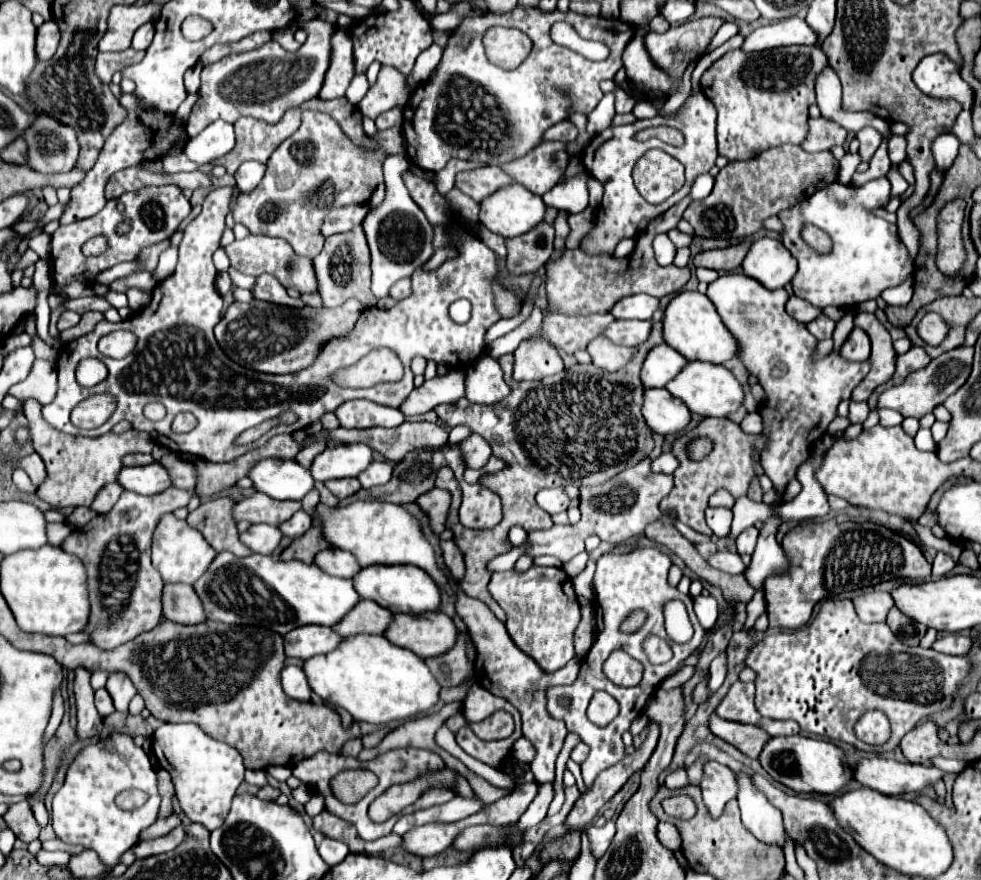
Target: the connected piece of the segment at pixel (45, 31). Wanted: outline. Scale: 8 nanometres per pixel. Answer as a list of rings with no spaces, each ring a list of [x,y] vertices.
[[[44,21],[44,25],[38,29],[36,37],[36,53],[40,61],[48,61],[60,43],[60,29],[54,21]]]

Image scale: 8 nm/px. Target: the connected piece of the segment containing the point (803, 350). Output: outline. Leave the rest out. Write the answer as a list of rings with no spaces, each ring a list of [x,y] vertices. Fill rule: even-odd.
[[[726,273],[708,285],[706,295],[738,339],[740,359],[766,391],[766,405],[760,407],[760,415],[770,443],[762,453],[762,467],[772,479],[774,489],[784,491],[788,481],[796,475],[798,465],[808,459],[812,443],[824,435],[828,423],[836,417],[840,401],[848,401],[852,389],[868,375],[870,363],[850,363],[838,353],[830,353],[822,361],[812,361],[816,337],[804,323],[786,313],[786,289],[770,291],[752,277]]]

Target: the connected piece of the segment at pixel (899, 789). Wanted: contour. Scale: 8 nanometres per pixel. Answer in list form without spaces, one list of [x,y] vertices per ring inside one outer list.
[[[862,759],[854,769],[854,779],[864,787],[884,795],[920,793],[924,787],[944,779],[944,771],[934,765],[912,765],[892,759]]]

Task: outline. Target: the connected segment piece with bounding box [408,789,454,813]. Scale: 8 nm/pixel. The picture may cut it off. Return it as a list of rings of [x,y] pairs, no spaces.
[[[430,789],[428,793],[424,793],[414,805],[408,807],[408,813],[410,811],[418,811],[418,809],[426,809],[426,807],[432,807],[432,805],[440,805],[440,803],[446,803],[454,797],[452,791],[448,789]]]

